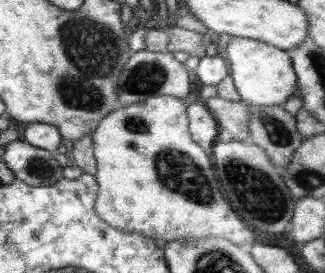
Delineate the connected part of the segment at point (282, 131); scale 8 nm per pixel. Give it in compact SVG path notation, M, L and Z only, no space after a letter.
M241 102L250 112L248 129L253 143L264 149L272 165L286 168L292 160L292 154L304 140L296 128L296 117L282 106L256 106Z

